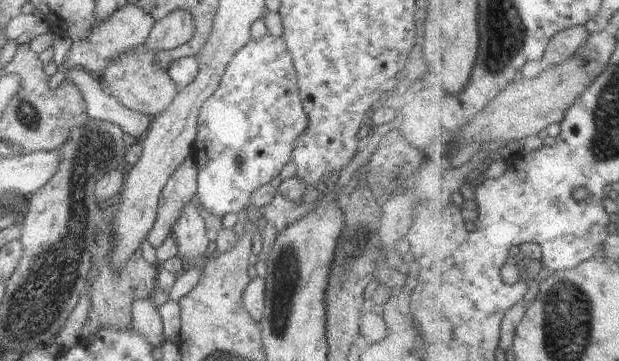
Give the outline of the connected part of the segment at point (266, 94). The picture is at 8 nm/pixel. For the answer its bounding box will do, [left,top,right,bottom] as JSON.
[191,34,308,221]

